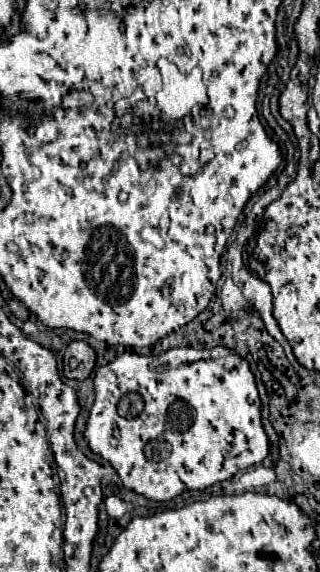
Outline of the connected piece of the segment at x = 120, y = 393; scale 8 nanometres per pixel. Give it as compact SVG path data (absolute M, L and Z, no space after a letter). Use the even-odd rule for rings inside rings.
M179 347L179 349L169 349L169 351L155 355L155 357L153 355L143 357L143 355L135 355L135 353L123 353L115 361L99 367L95 373L95 403L93 403L91 415L87 419L85 441L89 443L93 453L101 455L105 461L109 461L113 465L113 469L117 471L117 475L121 477L121 481L127 489L133 489L135 493L141 493L153 501L169 501L183 491L211 487L219 481L233 477L239 469L247 469L255 463L261 463L269 453L269 439L267 439L265 429L261 425L261 401L259 401L255 377L249 369L249 363L243 357L239 357L235 351L229 351L225 347L215 347L209 351L207 349L193 349L193 347Z

